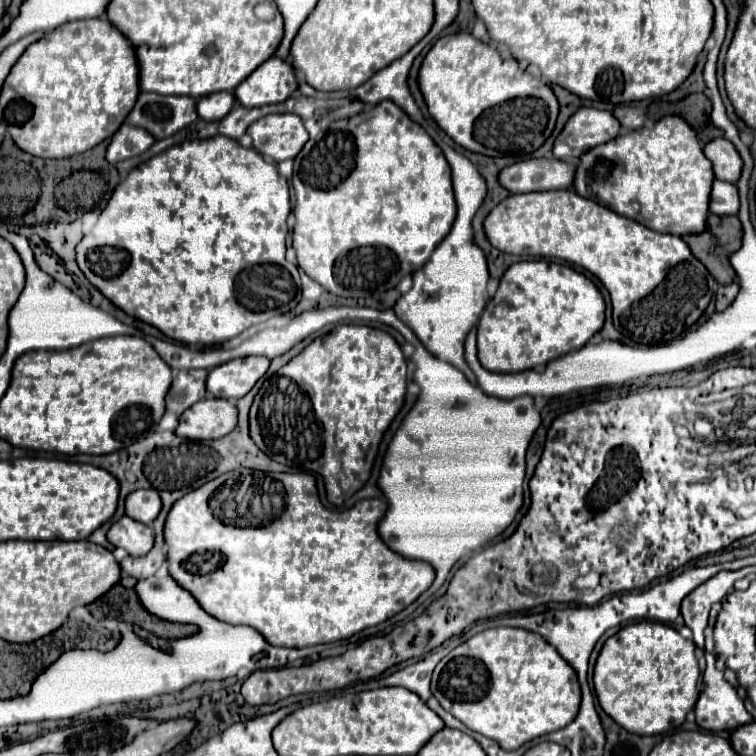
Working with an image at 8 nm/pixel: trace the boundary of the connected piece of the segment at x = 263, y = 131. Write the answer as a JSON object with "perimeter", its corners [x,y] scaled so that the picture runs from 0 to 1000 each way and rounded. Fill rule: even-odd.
{"perimeter":[[[354,151],[339,159],[328,177],[333,183],[333,196],[360,214],[373,214],[389,209],[407,185],[407,175],[399,156],[392,151]]]}

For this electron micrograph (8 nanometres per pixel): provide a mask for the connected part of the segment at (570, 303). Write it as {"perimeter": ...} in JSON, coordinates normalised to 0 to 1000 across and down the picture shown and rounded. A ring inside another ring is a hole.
{"perimeter":[[[722,344],[675,352],[632,426],[632,476],[651,492],[690,492],[770,460],[799,429],[799,394],[772,362]]]}

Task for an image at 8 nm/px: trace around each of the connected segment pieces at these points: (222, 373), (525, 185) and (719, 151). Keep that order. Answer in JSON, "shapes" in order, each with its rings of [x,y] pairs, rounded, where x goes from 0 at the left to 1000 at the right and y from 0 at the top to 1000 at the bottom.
{"shapes":[[[[325,471],[296,479],[275,492],[272,516],[283,526],[317,526],[323,524],[339,503],[354,489],[357,476],[347,471]]],[[[704,209],[661,225],[659,241],[675,257],[754,249],[762,220],[735,209]]],[[[944,183],[942,188],[937,188],[931,193],[931,206],[942,214],[942,225],[944,225],[947,235],[952,235],[958,241],[976,238],[981,212],[979,212],[974,196],[968,193],[968,188],[963,188],[960,183]]]]}

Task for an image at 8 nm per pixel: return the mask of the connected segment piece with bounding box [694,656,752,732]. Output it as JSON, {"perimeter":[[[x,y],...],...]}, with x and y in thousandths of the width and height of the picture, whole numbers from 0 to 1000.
{"perimeter":[[[937,868],[937,881],[929,897],[926,923],[918,934],[921,958],[929,966],[971,966],[995,955],[995,947],[984,937],[984,926],[958,899],[955,889],[944,881],[944,870]]]}

